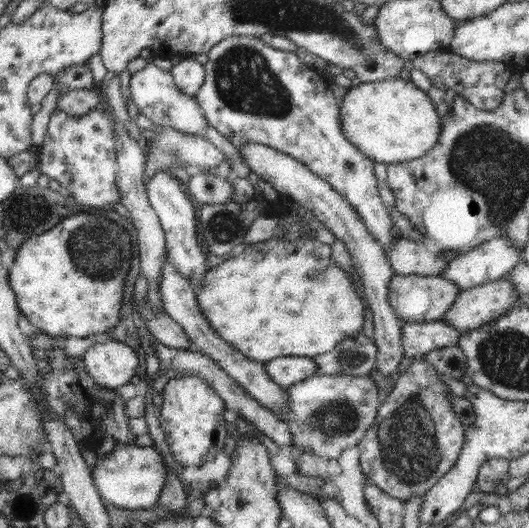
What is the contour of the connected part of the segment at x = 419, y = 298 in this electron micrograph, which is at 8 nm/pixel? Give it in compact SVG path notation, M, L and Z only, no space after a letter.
M410 274L407 276L396 275L389 286L389 303L397 312L397 317L405 323L422 323L427 321L439 321L445 312L451 308L455 298L462 292L451 280L441 275L421 276Z

